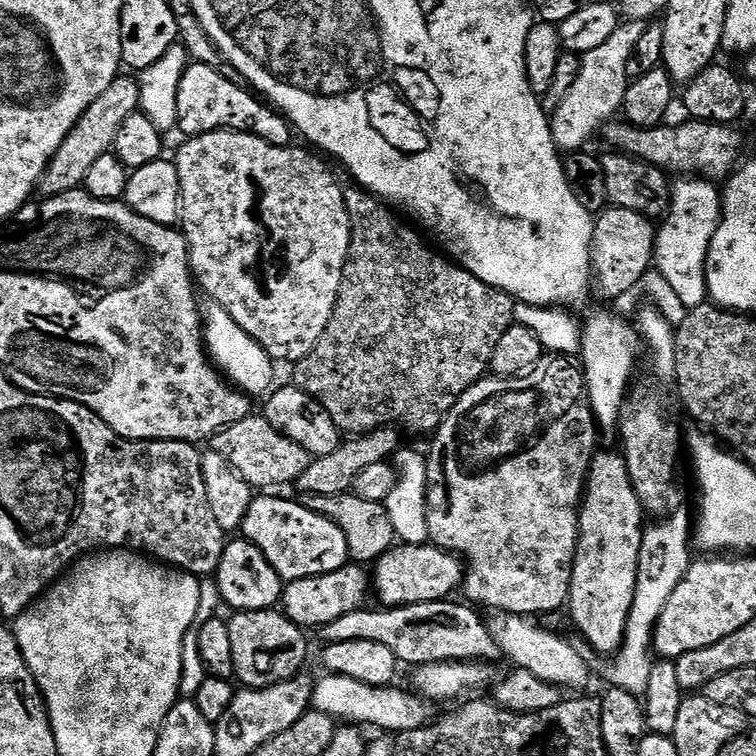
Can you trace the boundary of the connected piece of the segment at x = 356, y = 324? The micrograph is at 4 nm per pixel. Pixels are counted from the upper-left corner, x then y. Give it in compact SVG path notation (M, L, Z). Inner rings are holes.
M367 190L355 191L349 191L346 196L348 212L352 215L352 245L348 251L348 261L344 267L340 293L336 299L336 315L329 322L328 329L322 334L315 350L306 358L298 361L297 368L300 369L296 372L295 387L315 396L321 406L332 415L332 421L348 434L385 426L401 426L400 424L405 424L412 432L432 432L435 428L437 431L443 425L448 411L456 405L458 397L489 371L494 346L498 346L498 338L502 338L502 334L506 334L506 330L514 323L514 301L505 292L491 288L489 284L482 282L474 274L470 274L449 259L447 255L437 251L435 247L433 247L434 249L427 248L423 238L411 228L411 226L413 227L411 223L408 225L403 224L400 220L395 220L393 209L385 201L373 196Z

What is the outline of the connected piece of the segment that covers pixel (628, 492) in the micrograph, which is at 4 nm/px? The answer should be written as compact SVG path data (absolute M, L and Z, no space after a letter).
M597 451L592 457L592 467L588 470L588 483L584 499L580 505L580 536L576 539L576 557L572 567L572 585L568 591L566 612L572 615L576 628L600 652L619 652L626 624L630 618L630 608L634 606L634 594L638 582L640 551L646 531L646 513L631 485L627 462L619 451Z

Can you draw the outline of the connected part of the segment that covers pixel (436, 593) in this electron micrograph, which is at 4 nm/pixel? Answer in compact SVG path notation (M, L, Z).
M397 543L389 552L375 561L374 592L380 595L379 603L390 608L400 608L404 604L421 604L435 600L449 599L452 591L459 589L466 575L465 565L455 552L446 552L435 544L420 545Z

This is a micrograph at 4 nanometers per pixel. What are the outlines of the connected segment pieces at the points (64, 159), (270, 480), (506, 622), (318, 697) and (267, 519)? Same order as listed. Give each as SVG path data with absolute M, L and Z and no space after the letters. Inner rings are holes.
M121 74L84 111L82 118L72 127L70 134L62 142L62 146L58 146L54 158L44 171L44 179L40 181L38 188L41 193L44 191L45 197L63 196L77 191L90 174L90 166L94 166L98 158L107 156L113 151L116 135L122 122L126 122L126 118L130 118L133 112L141 107L140 83L139 79L131 80L127 74Z
M260 414L248 416L242 422L234 422L217 432L210 441L210 448L222 454L222 458L226 458L226 462L230 462L230 466L234 466L244 481L256 490L276 490L279 484L295 485L297 478L308 469L310 463L305 448L286 438Z
M496 614L493 620L487 621L487 626L499 645L501 653L513 660L515 667L525 668L543 682L556 684L563 690L580 688L588 680L588 664L584 656L568 640L556 636L555 631L536 625L535 619L515 614Z
M324 674L319 681L315 681L312 690L311 707L317 712L332 717L337 722L351 722L356 726L373 724L381 728L381 733L403 734L410 730L418 730L432 723L434 719L433 701L424 699L415 691L403 692L397 686L372 686L366 682L358 682L358 678L346 678L345 676L333 676Z
M260 494L255 497L246 510L243 539L249 540L274 566L281 580L301 580L311 576L321 576L327 572L336 572L349 563L348 543L334 522L324 516L314 514L303 503L283 500L280 494Z

